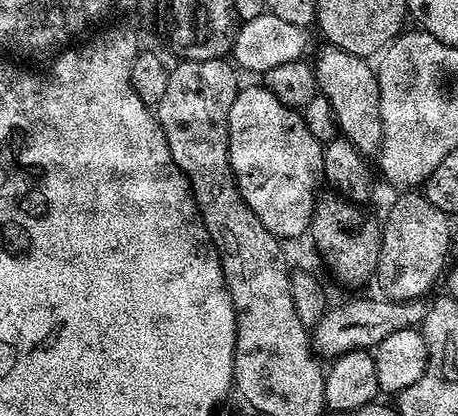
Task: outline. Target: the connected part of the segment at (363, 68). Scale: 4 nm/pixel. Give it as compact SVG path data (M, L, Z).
M333 46L323 47L318 60L314 64L314 73L318 79L318 91L328 102L332 102L332 114L336 114L336 122L341 135L346 137L356 150L367 158L374 158L382 150L382 119L380 118L380 86L375 65L367 57L348 54Z

